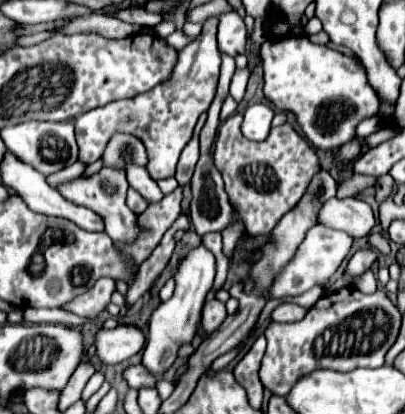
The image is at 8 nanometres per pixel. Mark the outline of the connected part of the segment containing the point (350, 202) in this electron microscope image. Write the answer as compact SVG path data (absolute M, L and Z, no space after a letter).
M333 197L327 203L323 203L317 211L317 225L345 231L351 237L365 237L373 229L375 217L373 209L357 197Z

